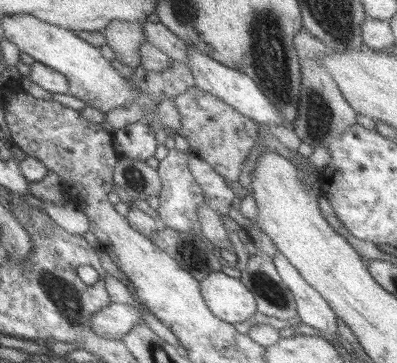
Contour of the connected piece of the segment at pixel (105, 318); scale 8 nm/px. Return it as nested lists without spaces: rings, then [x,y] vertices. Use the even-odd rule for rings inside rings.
[[[110,303],[91,316],[91,329],[95,335],[108,340],[118,340],[135,324],[144,323],[140,311],[126,304]]]

